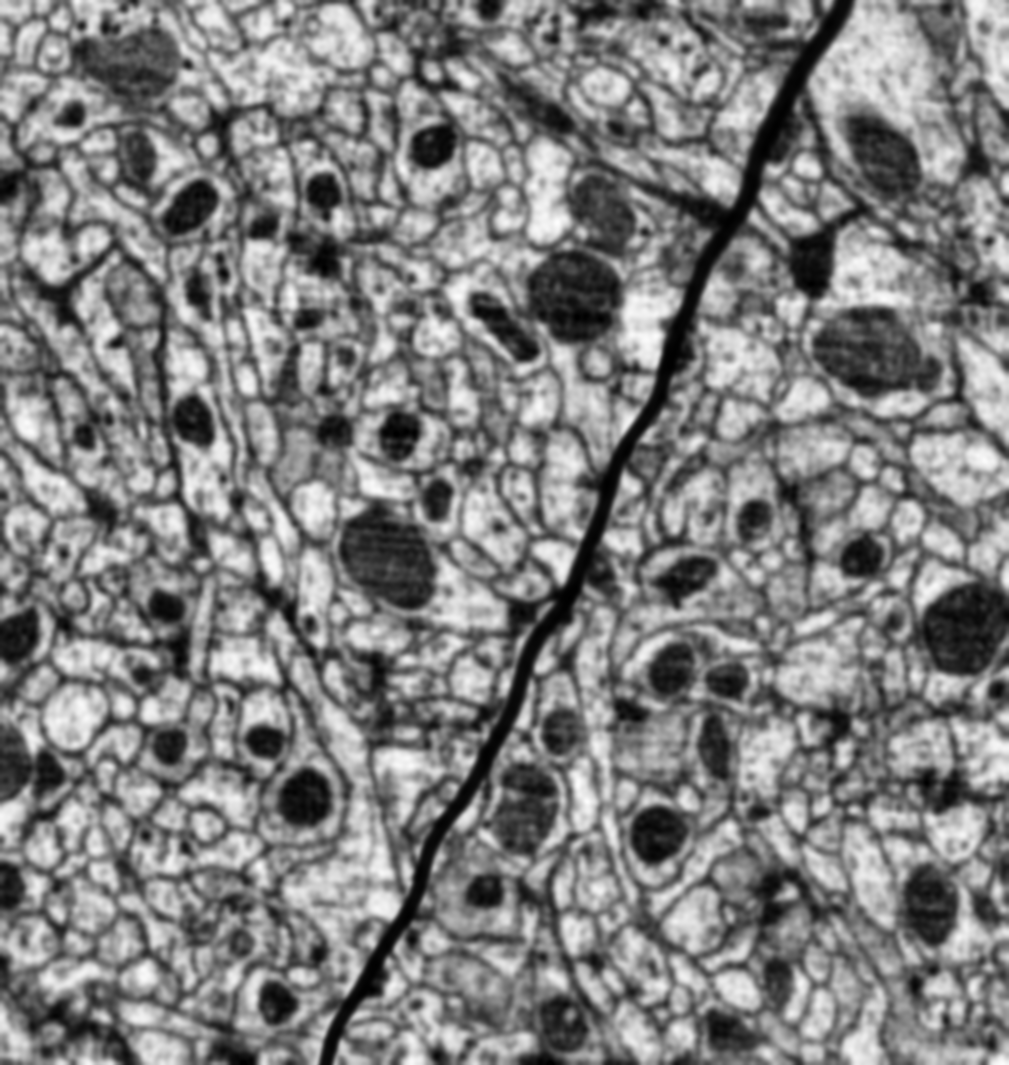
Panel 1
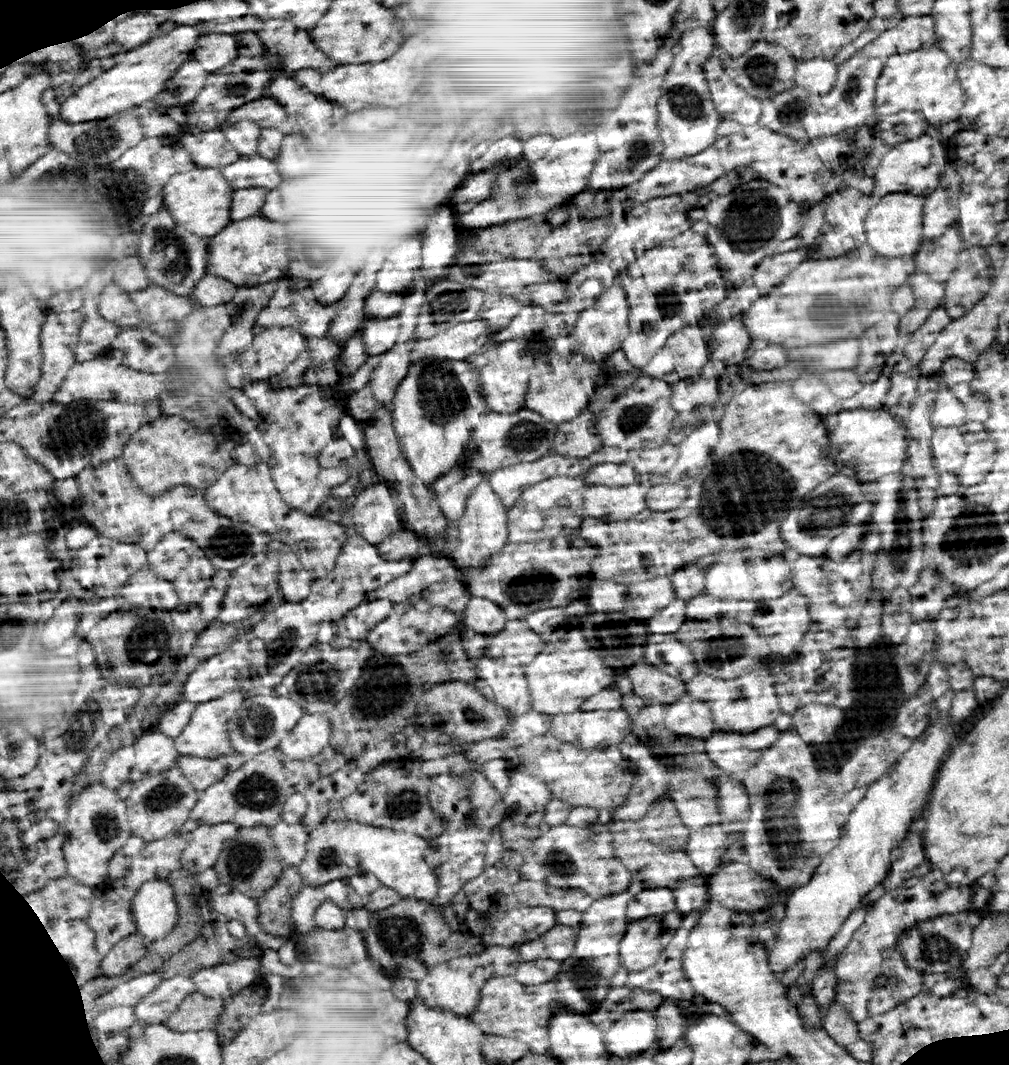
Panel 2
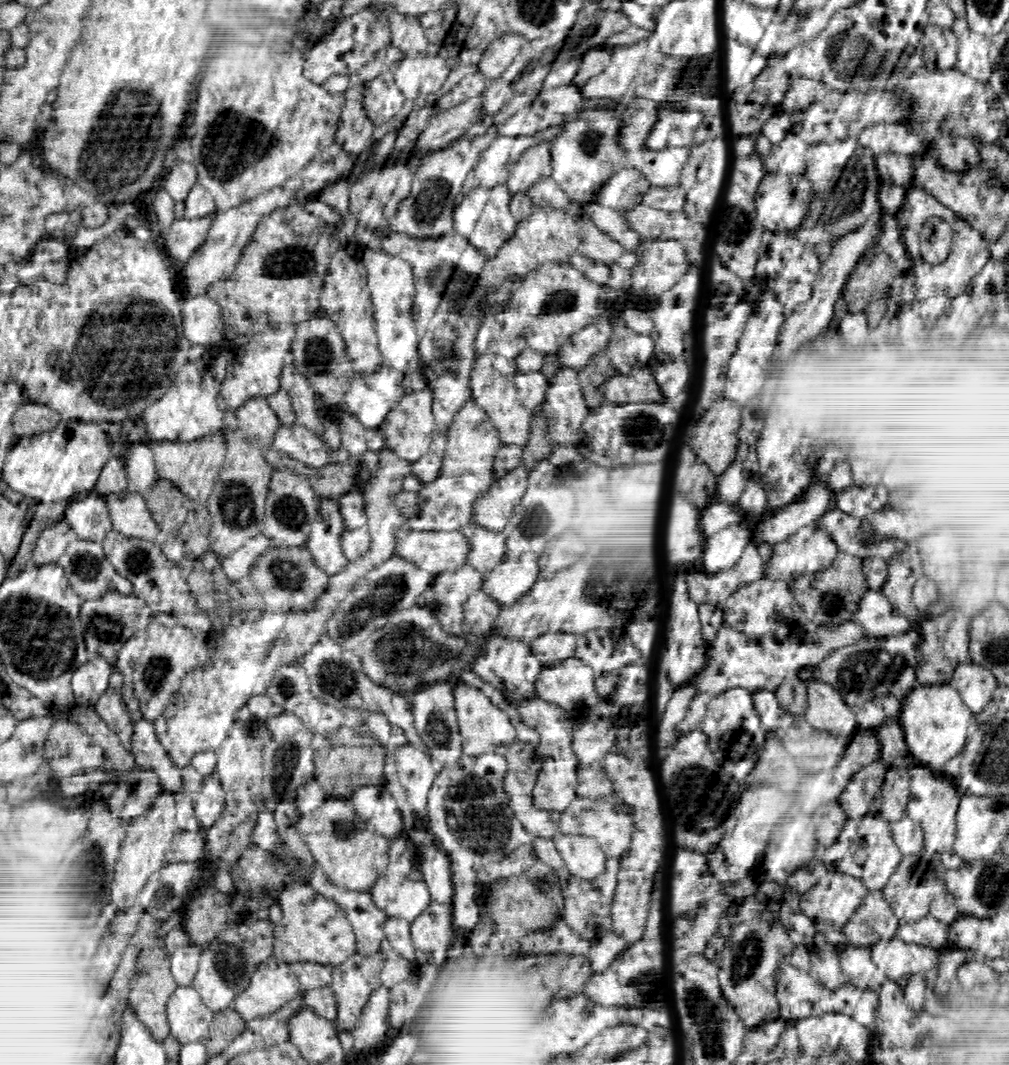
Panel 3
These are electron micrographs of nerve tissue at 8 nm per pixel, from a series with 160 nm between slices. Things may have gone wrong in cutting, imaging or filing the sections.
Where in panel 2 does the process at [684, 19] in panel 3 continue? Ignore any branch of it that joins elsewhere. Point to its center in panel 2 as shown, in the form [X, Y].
[892, 229]

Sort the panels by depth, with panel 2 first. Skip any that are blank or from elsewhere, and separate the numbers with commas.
2, 1, 3

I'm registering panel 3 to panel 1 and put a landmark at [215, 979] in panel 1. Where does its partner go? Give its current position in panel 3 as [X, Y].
[785, 973]

